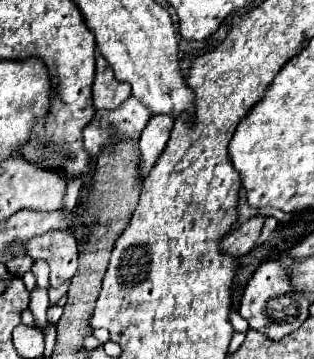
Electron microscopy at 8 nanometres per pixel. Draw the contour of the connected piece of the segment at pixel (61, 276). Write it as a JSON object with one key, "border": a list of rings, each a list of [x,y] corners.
{"border":[[[53,229],[45,235],[29,239],[27,255],[31,259],[43,259],[49,263],[51,287],[63,285],[77,271],[77,241],[69,231]]]}

